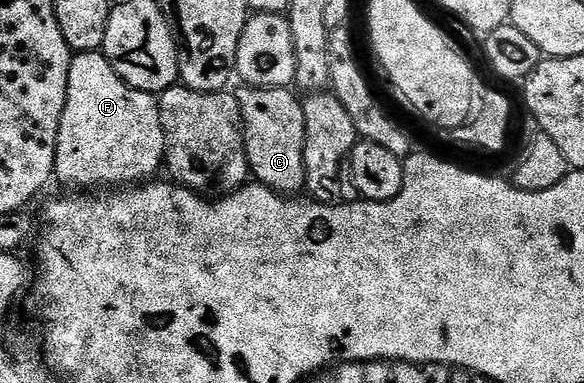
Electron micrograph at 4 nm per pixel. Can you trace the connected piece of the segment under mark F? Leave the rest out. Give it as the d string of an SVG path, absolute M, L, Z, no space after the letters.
M103 52L75 54L70 63L66 107L58 127L55 180L69 185L72 191L136 187L153 180L163 165L159 100L127 85Z

